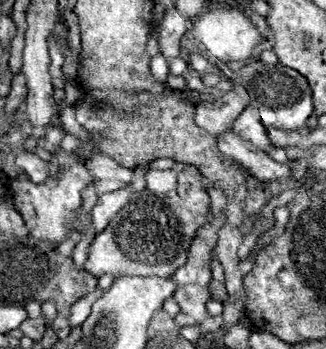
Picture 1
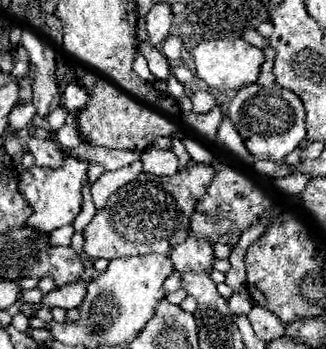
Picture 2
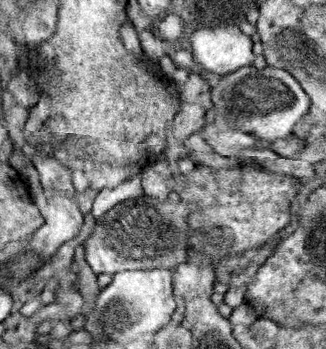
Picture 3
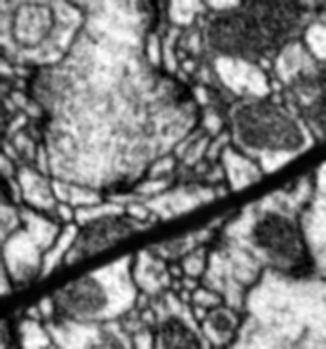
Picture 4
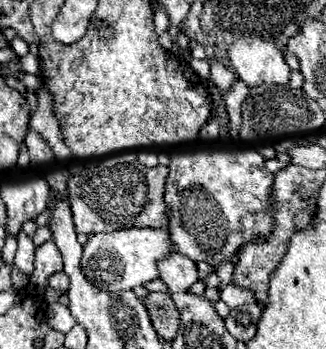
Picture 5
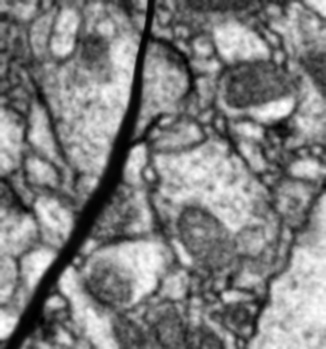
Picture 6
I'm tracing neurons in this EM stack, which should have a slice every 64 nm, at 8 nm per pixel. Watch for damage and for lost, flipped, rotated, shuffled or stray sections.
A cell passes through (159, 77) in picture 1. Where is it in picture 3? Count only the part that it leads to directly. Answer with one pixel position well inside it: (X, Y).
(129, 36)

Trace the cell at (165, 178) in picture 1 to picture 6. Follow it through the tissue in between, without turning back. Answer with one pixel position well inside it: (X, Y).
(136, 155)

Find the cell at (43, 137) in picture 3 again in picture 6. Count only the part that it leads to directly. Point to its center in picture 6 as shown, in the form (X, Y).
(40, 174)

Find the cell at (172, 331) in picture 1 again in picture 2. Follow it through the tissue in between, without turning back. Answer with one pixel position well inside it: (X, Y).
(171, 336)

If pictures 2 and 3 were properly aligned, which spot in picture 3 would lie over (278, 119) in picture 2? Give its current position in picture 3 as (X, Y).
(276, 97)

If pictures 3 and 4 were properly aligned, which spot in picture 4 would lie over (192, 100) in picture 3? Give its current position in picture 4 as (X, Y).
(210, 116)

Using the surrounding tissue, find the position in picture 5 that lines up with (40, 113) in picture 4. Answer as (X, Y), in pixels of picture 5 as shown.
(55, 99)

